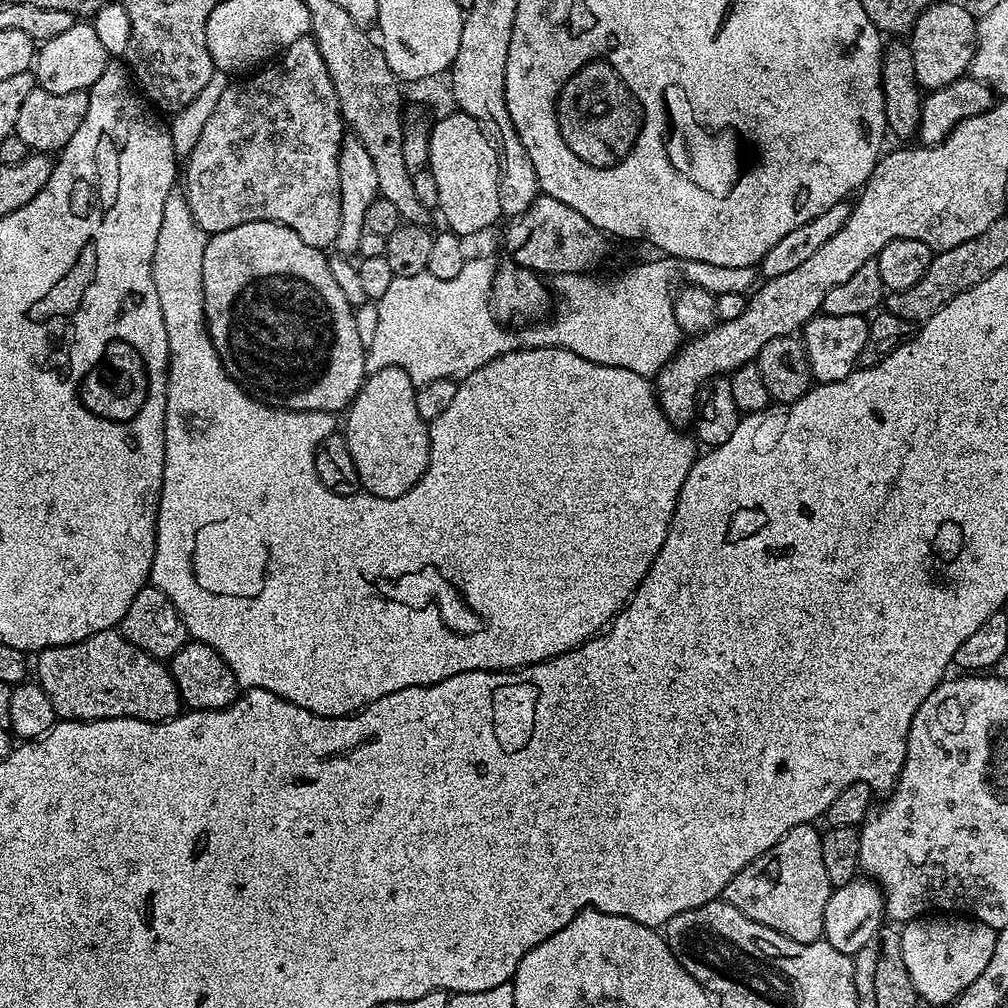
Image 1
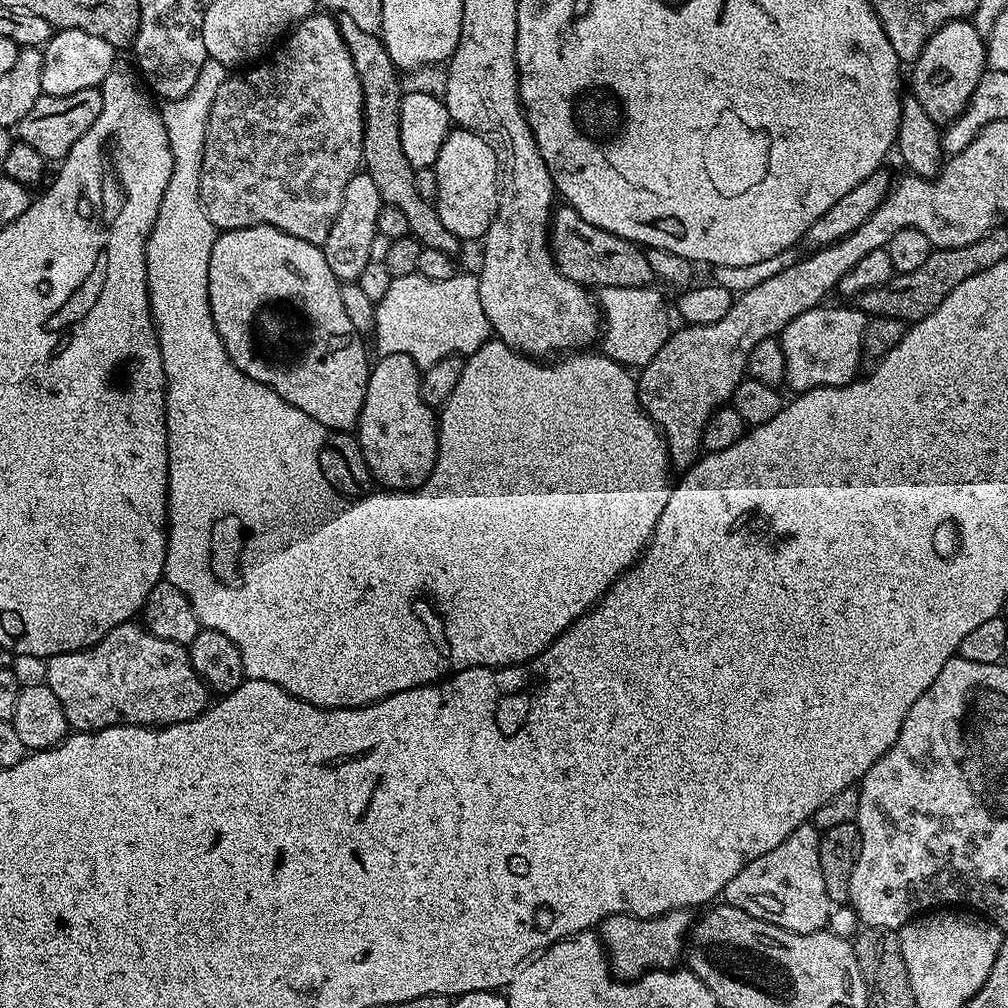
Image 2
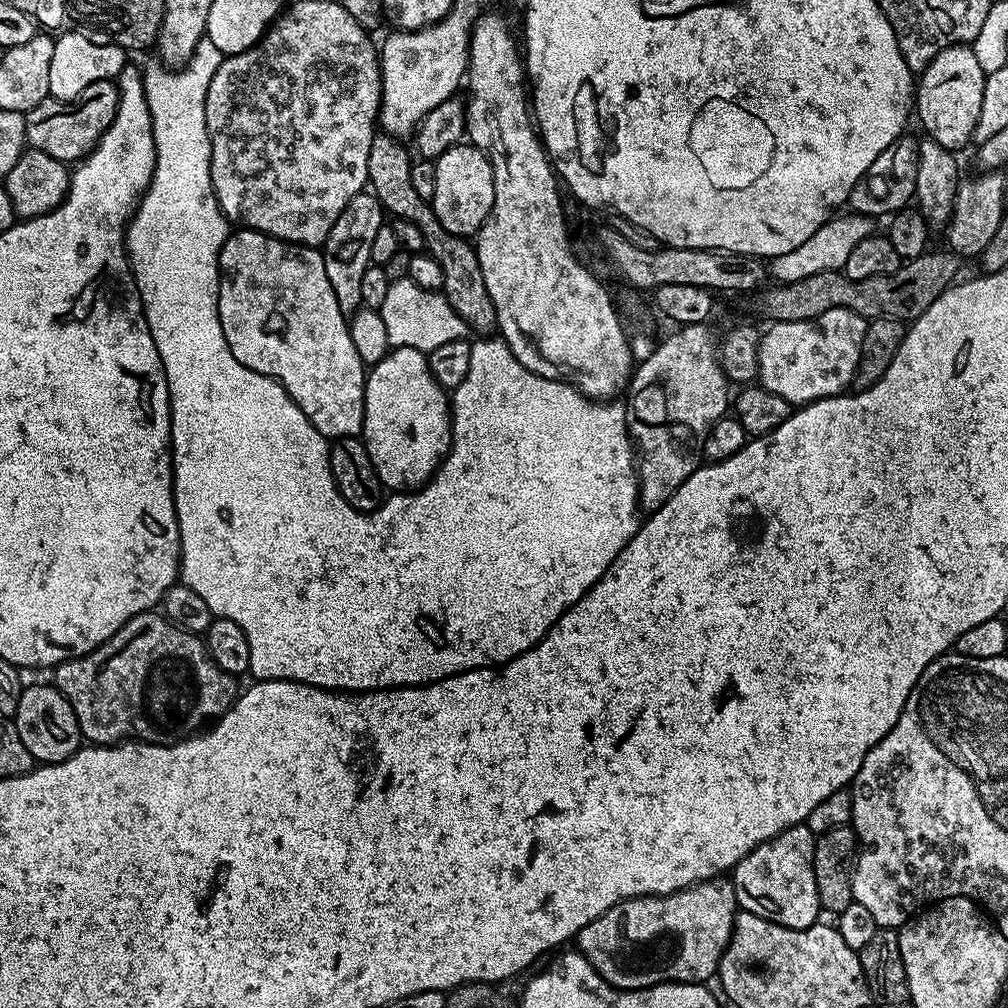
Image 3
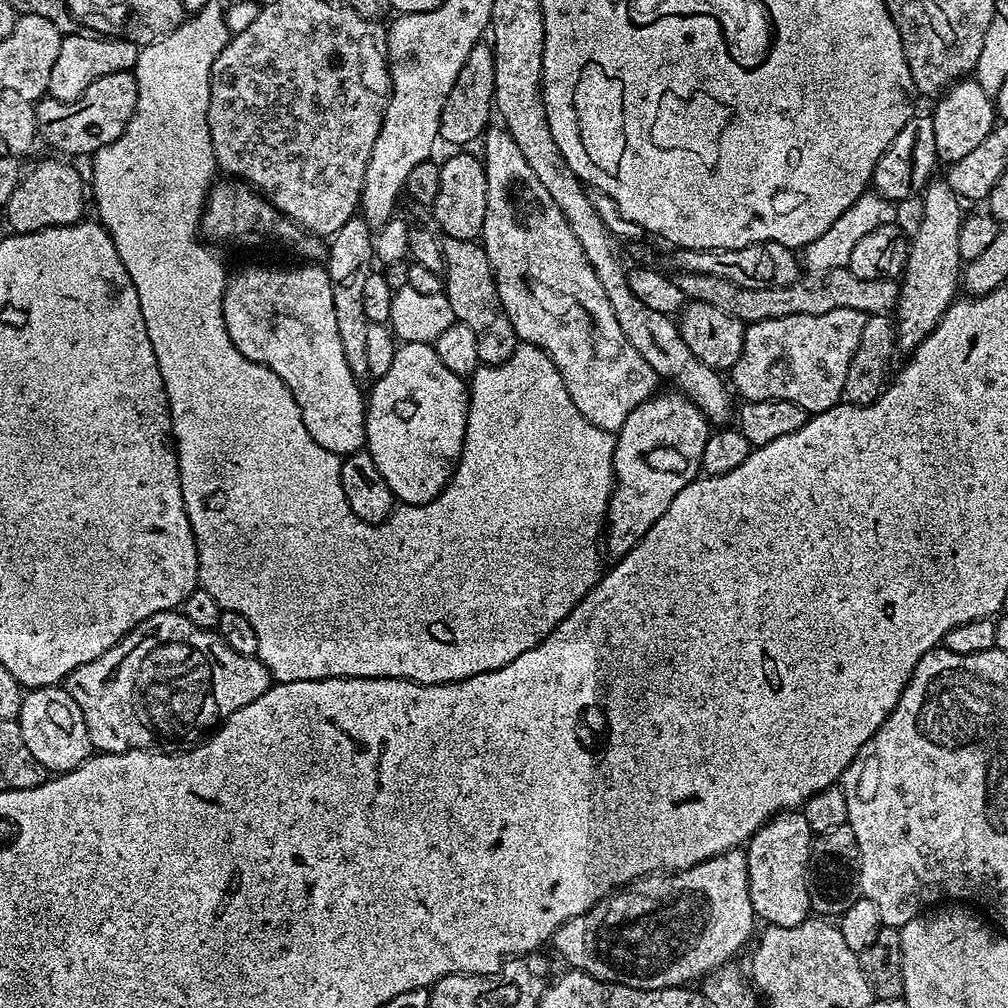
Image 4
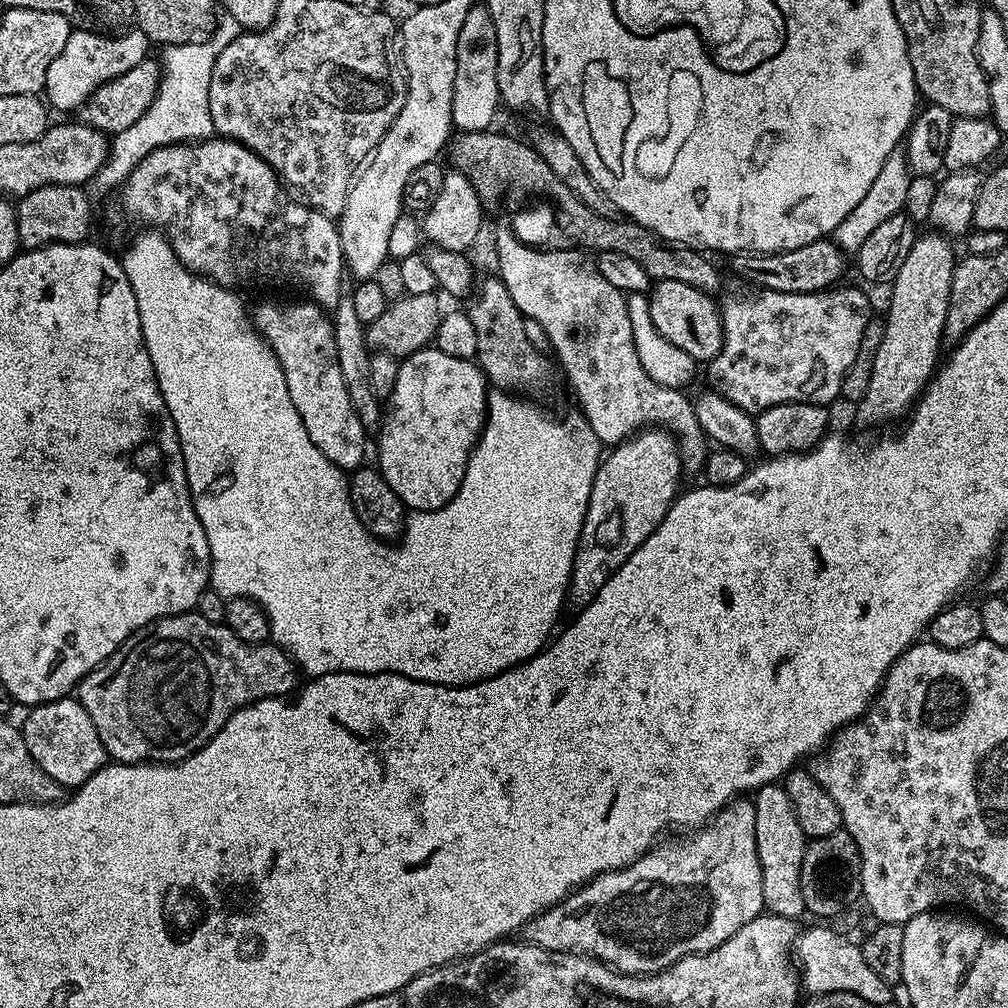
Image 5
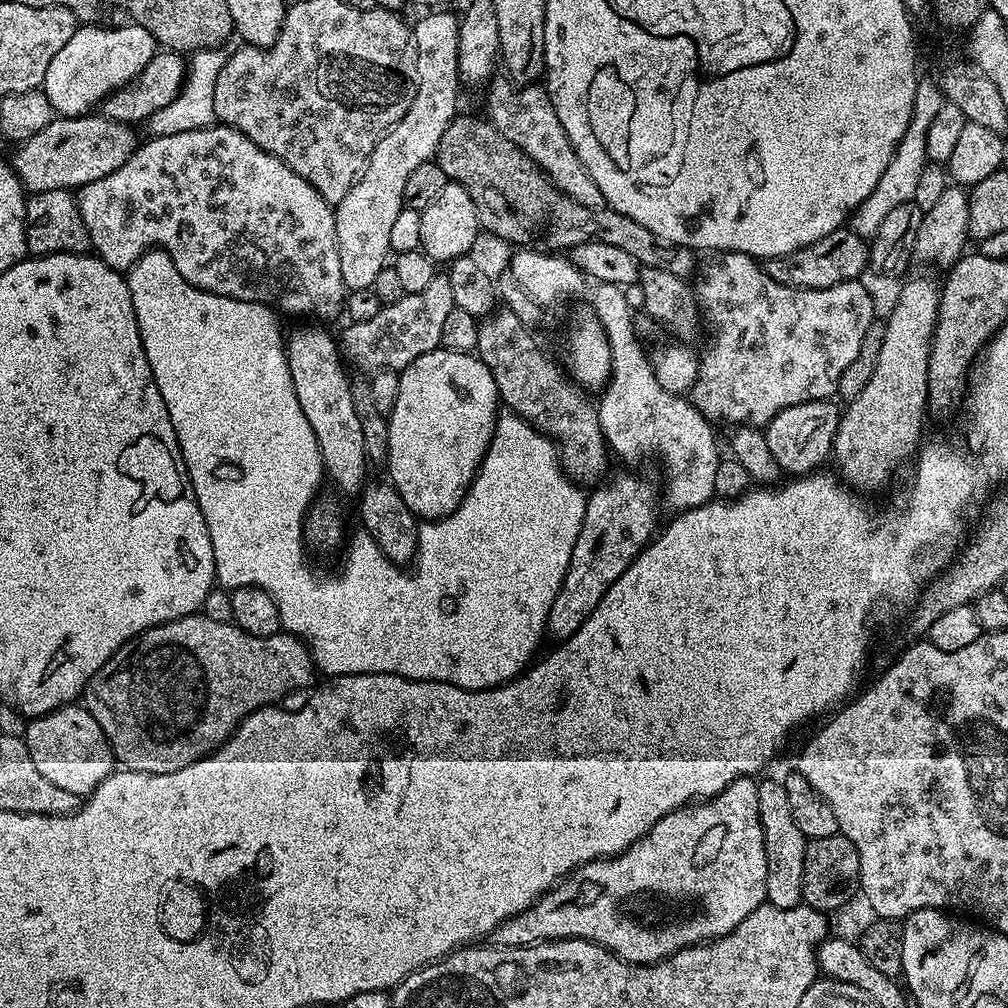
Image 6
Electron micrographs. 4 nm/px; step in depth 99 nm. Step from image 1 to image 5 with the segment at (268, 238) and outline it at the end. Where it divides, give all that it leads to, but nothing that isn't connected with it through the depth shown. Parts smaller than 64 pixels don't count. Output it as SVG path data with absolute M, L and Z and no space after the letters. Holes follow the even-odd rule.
M292 299L296 300L260 304L250 318L260 336L272 347L286 374L290 402L294 402L294 410L298 410L310 442L314 442L334 466L355 470L365 463L366 433L362 422L358 422L358 414L354 414L354 406L350 406L350 394L346 394L346 382L342 382L342 370L338 370L329 313L307 299Z

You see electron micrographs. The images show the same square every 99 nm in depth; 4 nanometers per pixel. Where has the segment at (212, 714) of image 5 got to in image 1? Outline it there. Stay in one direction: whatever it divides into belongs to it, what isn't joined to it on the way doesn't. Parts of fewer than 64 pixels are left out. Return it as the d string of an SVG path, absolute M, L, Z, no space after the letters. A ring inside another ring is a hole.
M119 631L99 632L86 638L81 644L67 644L57 648L44 648L34 660L34 680L50 698L60 720L113 720L134 718L135 720L173 720L181 715L182 701L178 686L172 677L172 669L163 660L148 656L134 646Z

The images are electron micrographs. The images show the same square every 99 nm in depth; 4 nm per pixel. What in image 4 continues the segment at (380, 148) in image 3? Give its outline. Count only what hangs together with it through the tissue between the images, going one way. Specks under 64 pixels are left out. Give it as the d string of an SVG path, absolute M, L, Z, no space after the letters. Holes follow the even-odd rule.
M444 236L440 240L444 255L443 293L450 302L453 317L461 324L468 324L474 330L478 342L478 358L481 364L501 364L514 354L518 337L496 289L496 276L490 266L483 243Z

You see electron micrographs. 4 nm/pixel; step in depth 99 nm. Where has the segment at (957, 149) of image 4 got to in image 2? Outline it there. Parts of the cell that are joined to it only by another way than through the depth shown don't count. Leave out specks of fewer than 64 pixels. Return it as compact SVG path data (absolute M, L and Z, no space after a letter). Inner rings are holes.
M971 19L950 20L926 42L922 54L911 65L910 95L922 102L937 126L947 126L970 102L978 78L986 71L986 40Z

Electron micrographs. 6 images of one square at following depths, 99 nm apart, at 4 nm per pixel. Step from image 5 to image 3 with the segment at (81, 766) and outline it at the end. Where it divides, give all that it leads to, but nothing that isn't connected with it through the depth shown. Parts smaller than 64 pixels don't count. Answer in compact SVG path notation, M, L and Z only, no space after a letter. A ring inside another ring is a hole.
M51 683L32 684L29 688L27 685L21 691L14 723L18 730L18 738L22 738L22 746L26 746L33 761L40 764L62 762L82 747L78 718L74 718L74 710L68 699Z

